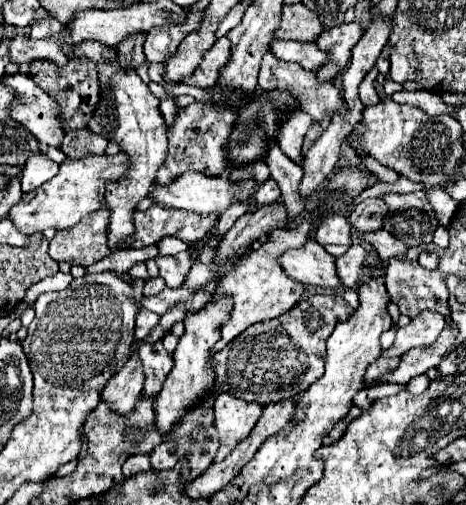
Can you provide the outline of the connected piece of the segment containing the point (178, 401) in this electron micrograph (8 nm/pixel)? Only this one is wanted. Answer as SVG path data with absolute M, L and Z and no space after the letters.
M211 297L211 303L207 303L201 311L197 311L195 315L189 315L189 317L185 319L185 335L179 339L179 345L177 345L177 349L175 349L175 353L173 353L175 365L173 365L171 373L167 375L167 381L163 383L163 389L161 389L161 393L155 397L155 403L153 403L153 407L155 407L155 425L157 425L157 431L159 431L159 433L169 433L169 431L173 431L173 427L181 423L181 417L183 417L189 409L193 409L193 405L197 405L197 401L201 401L201 397L203 397L205 393L209 393L211 387L215 387L215 371L213 371L213 359L211 359L209 349L221 339L221 337L219 337L219 327L221 327L221 325L225 323L225 319L229 317L229 309L231 309L231 299L229 299L229 297L223 297L223 299L219 299L219 301L213 301L213 297Z

